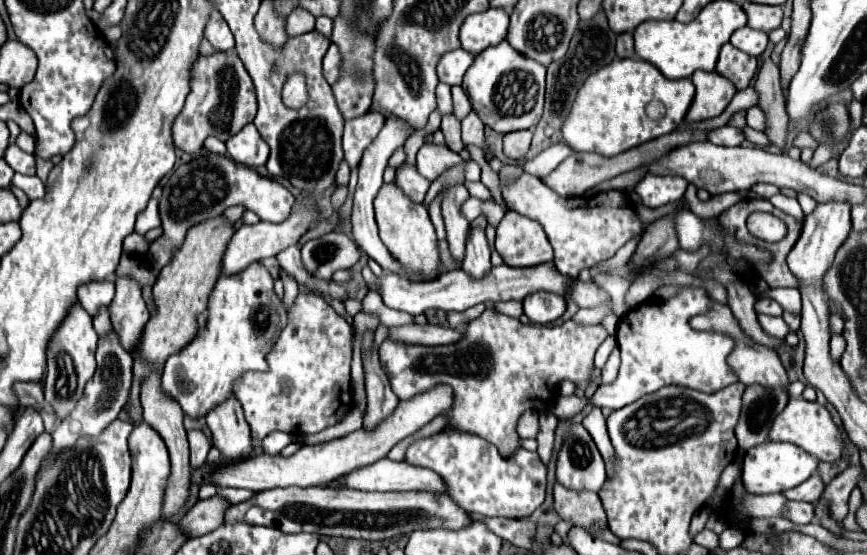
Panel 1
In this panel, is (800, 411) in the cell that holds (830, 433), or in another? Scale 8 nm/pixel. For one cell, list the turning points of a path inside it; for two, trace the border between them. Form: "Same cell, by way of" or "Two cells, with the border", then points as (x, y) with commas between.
Same cell, by way of (813, 424)

